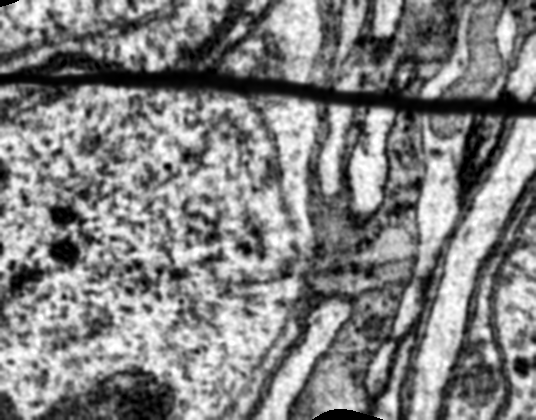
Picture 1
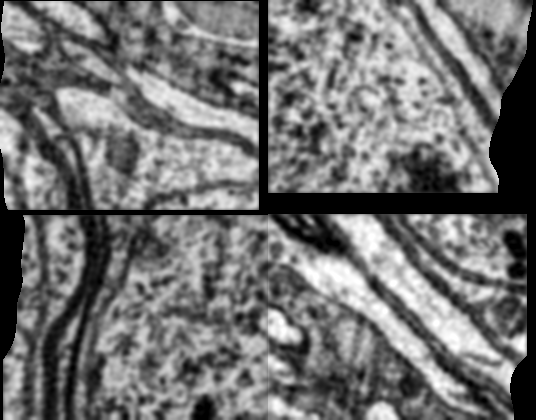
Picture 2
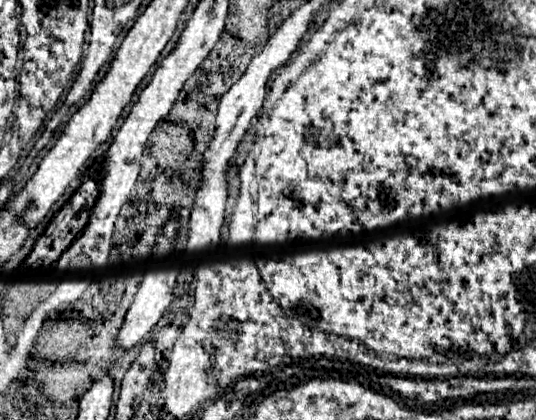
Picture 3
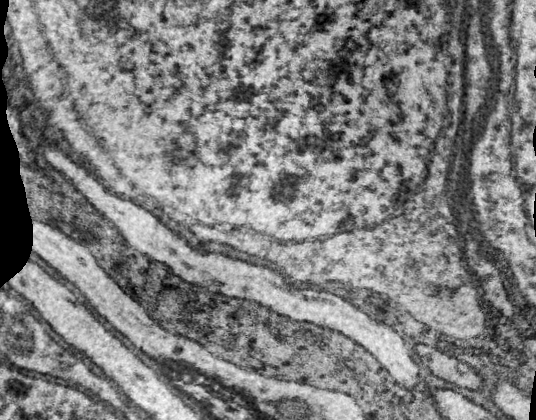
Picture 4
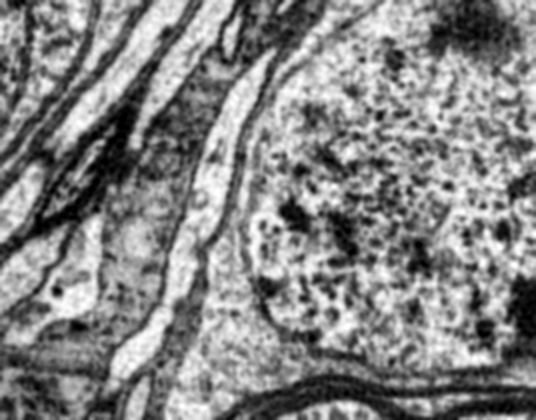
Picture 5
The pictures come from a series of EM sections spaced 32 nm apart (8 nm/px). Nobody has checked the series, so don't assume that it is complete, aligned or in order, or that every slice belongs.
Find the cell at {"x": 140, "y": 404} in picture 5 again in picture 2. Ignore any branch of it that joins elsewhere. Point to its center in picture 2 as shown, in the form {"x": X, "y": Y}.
{"x": 83, "y": 56}

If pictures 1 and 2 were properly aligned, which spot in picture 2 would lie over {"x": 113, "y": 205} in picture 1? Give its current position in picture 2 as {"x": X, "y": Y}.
{"x": 212, "y": 362}

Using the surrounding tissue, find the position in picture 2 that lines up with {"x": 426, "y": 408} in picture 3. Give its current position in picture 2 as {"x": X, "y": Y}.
{"x": 50, "y": 344}

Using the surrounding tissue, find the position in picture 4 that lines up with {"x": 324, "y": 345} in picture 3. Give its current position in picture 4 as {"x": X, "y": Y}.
{"x": 436, "y": 180}

